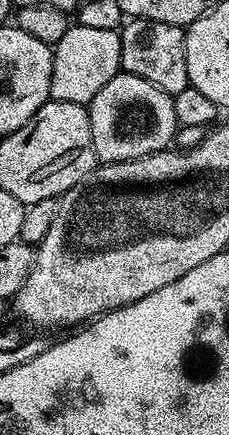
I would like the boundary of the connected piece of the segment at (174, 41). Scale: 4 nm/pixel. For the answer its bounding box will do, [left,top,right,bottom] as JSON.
[118,18,190,95]

